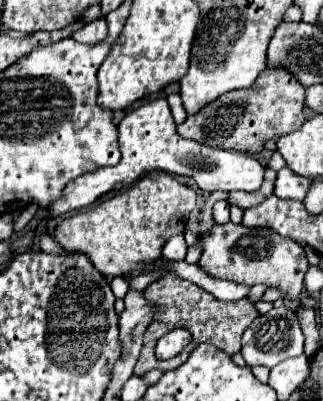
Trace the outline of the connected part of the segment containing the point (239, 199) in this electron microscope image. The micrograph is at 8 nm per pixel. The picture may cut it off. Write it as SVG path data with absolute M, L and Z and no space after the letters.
M268 168L268 170L266 170L264 184L262 184L260 190L256 190L256 192L248 192L248 194L244 194L244 192L232 192L232 194L230 194L230 204L240 206L242 210L252 208L252 206L258 206L260 202L264 202L264 198L272 196L274 190L270 190L270 182L272 182L272 188L274 188L274 180L276 180L276 172L274 172L272 168Z

